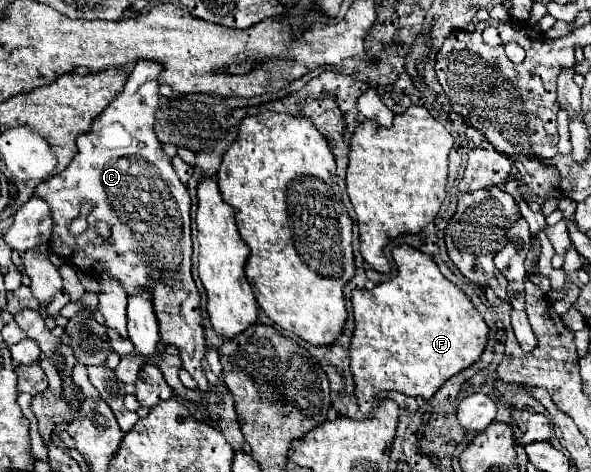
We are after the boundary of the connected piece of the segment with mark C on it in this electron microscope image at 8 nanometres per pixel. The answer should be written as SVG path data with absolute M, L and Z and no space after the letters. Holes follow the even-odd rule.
M140 59L134 71L128 77L126 89L114 99L104 113L100 113L88 135L80 135L78 139L78 155L72 159L70 167L62 173L48 177L36 187L36 195L46 199L52 207L54 231L50 239L50 247L62 257L66 263L76 259L76 267L80 271L88 271L90 275L98 277L100 273L108 273L116 277L128 295L150 291L154 297L154 309L160 323L160 339L162 343L174 343L180 349L182 369L186 369L198 387L204 391L204 405L208 405L208 381L202 371L202 357L206 353L204 343L204 327L200 317L200 293L192 279L192 241L190 241L190 195L184 183L178 179L172 159L162 151L162 143L156 139L154 133L154 113L160 107L160 93L158 93L158 75L162 73L162 65L158 61ZM82 201L94 201L94 211L90 213L90 229L82 235L72 235L68 231L72 219L80 213ZM96 221L108 221L112 227L112 243L102 241L96 231Z

